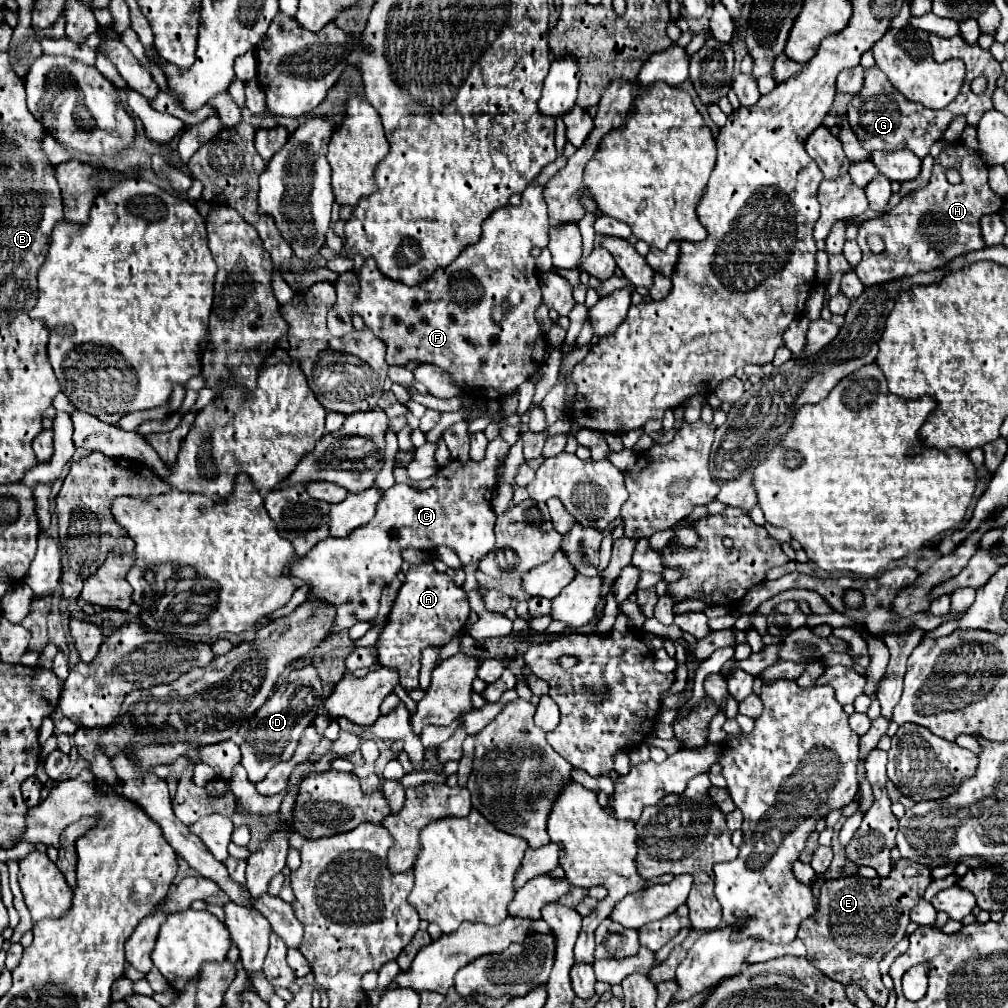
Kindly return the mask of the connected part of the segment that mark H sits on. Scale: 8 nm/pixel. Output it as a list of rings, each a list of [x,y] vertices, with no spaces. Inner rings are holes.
[[[953,145],[935,159],[933,175],[925,187],[915,189],[913,193],[903,197],[901,203],[893,207],[893,211],[889,211],[885,217],[865,221],[859,227],[857,243],[863,251],[863,259],[857,265],[855,273],[863,281],[863,285],[877,285],[881,281],[891,281],[893,277],[939,269],[955,257],[983,249],[985,241],[981,237],[979,221],[983,215],[999,213],[1001,207],[1005,207],[1005,199],[989,187],[987,165],[985,161],[981,161],[981,155],[973,149],[969,149],[969,155],[965,155]],[[955,165],[963,177],[961,185],[949,185],[945,179],[945,169]],[[869,233],[883,237],[885,251],[881,255],[871,253],[865,241]]]

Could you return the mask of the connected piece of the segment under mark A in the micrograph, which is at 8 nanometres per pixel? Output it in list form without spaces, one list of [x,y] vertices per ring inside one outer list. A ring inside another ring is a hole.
[[[429,561],[411,565],[405,573],[405,581],[401,583],[393,609],[389,613],[389,625],[383,627],[377,639],[379,661],[387,661],[387,665],[399,673],[399,683],[403,689],[417,689],[423,647],[445,646],[461,633],[467,619],[467,595],[461,587],[455,585],[455,581],[447,573],[439,573]]]

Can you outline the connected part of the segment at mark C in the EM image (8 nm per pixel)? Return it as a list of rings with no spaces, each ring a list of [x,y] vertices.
[[[501,437],[493,439],[487,447],[483,461],[467,461],[461,465],[461,461],[449,461],[443,469],[439,469],[439,477],[435,487],[427,491],[415,491],[407,485],[393,485],[381,501],[377,503],[377,513],[369,525],[363,525],[361,529],[355,529],[345,539],[327,537],[321,541],[321,545],[315,545],[303,559],[291,563],[289,575],[299,577],[307,583],[309,601],[325,601],[335,607],[335,625],[329,629],[331,633],[341,633],[349,627],[353,627],[359,621],[371,621],[379,611],[379,597],[387,583],[391,583],[401,569],[401,551],[407,547],[421,549],[421,551],[433,551],[437,545],[451,547],[463,565],[469,565],[473,561],[481,561],[489,551],[495,547],[495,513],[491,509],[491,499],[495,493],[497,483],[497,463],[499,459],[505,459],[509,453],[509,443]]]

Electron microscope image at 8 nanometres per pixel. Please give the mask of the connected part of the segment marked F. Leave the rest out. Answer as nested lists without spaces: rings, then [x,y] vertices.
[[[533,183],[523,191],[519,207],[493,211],[483,223],[481,239],[417,287],[381,277],[373,259],[367,259],[359,273],[339,275],[337,301],[327,313],[327,327],[339,337],[345,327],[349,331],[351,315],[357,313],[387,345],[389,365],[407,365],[413,359],[433,363],[447,371],[465,395],[477,401],[497,401],[531,379],[547,355],[547,343],[535,321],[535,309],[543,297],[531,257],[533,247],[547,243],[549,219],[543,187]]]

